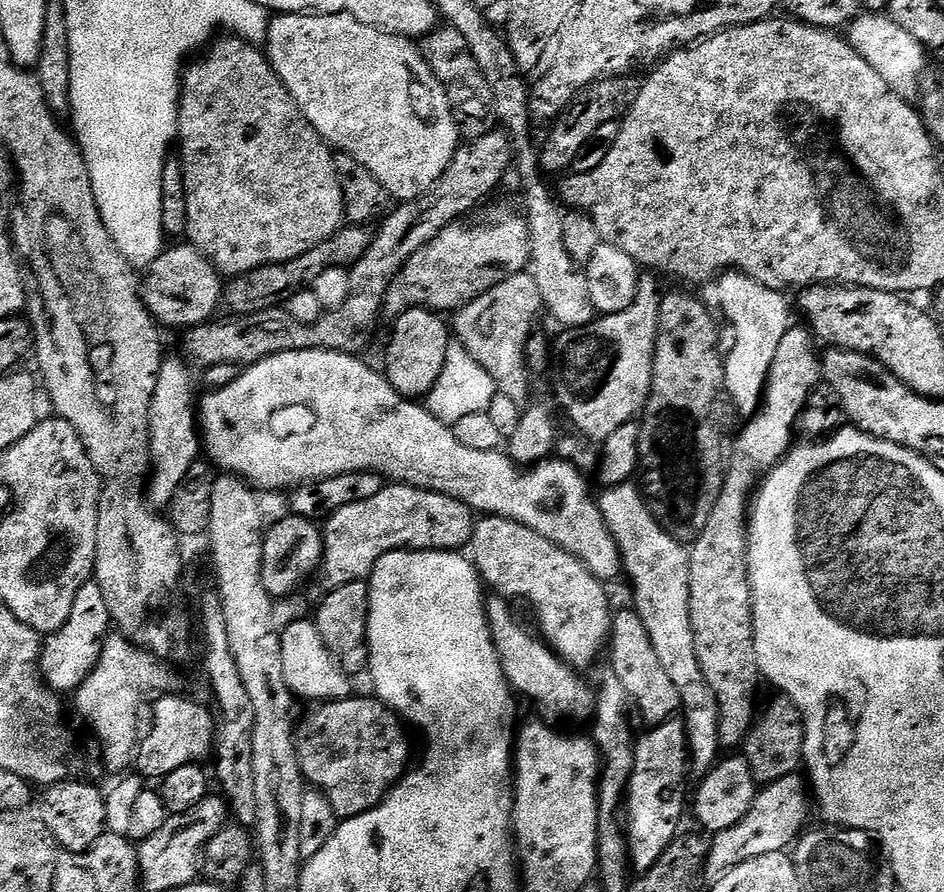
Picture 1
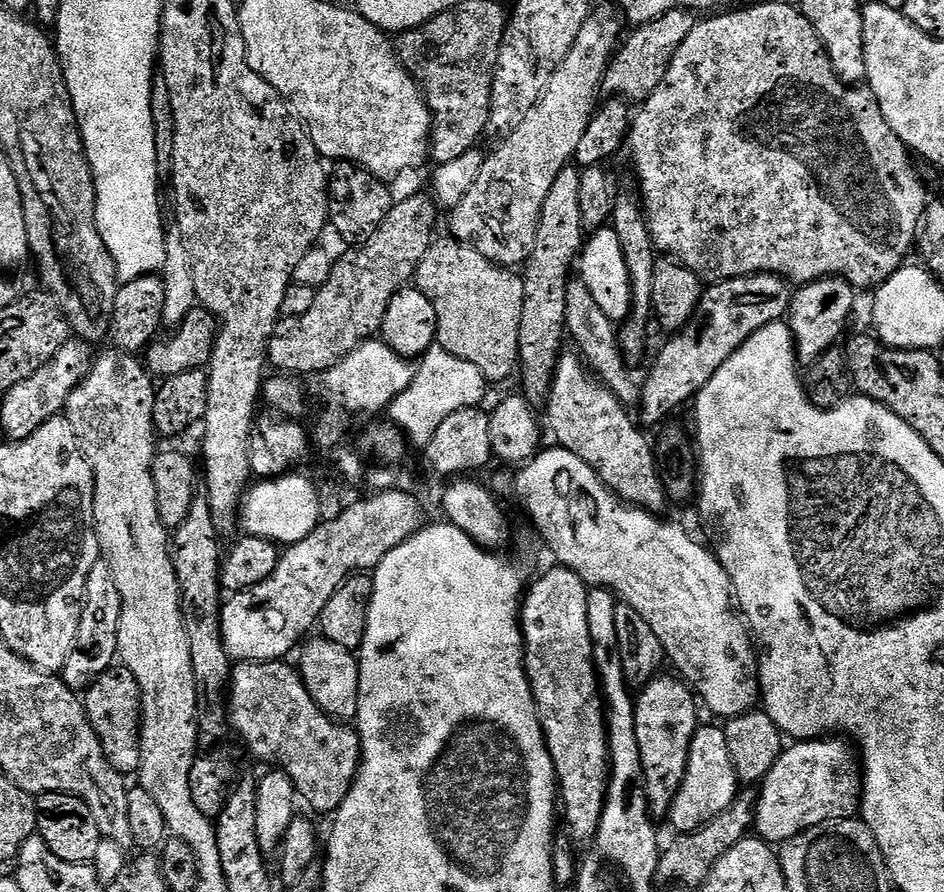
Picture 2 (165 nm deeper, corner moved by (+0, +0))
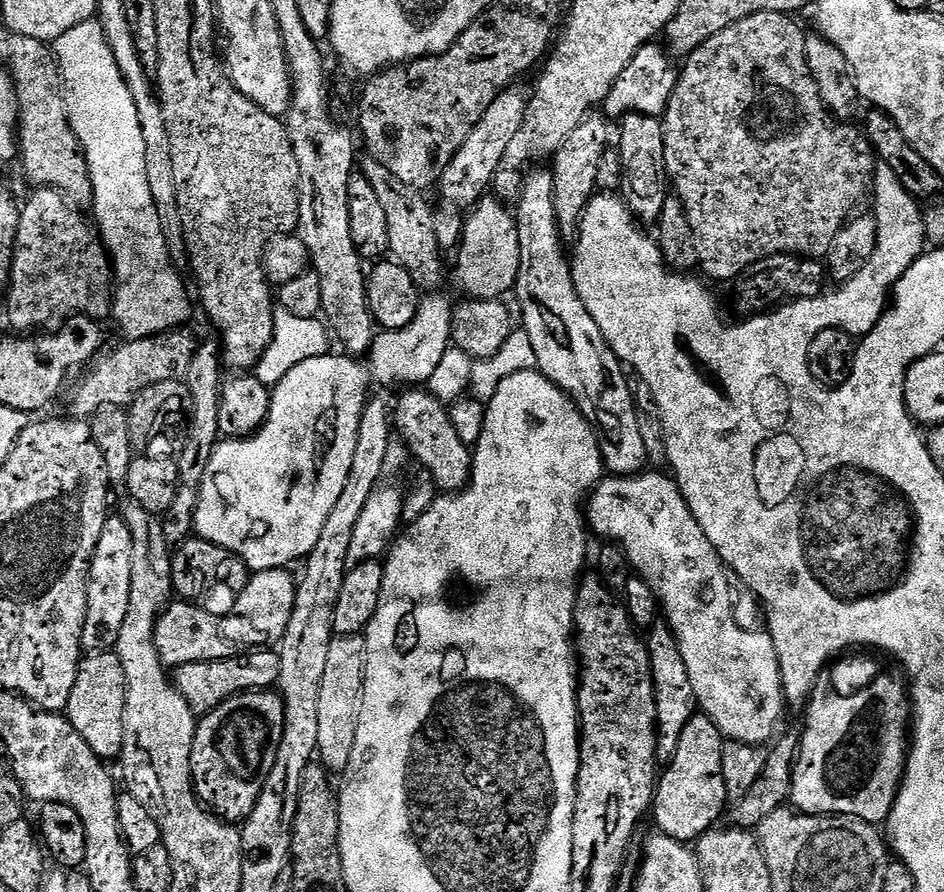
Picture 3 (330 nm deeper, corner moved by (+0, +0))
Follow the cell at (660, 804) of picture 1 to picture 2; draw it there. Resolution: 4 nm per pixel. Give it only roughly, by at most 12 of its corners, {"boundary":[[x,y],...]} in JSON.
{"boundary":[[661,674],[635,697],[648,808],[667,817],[686,774],[698,700]]}

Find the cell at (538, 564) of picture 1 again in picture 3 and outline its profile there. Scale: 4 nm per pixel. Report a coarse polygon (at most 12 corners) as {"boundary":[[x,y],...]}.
{"boundary":[[408,390],[394,428],[437,489],[472,478],[473,449],[450,426],[445,401]]}

